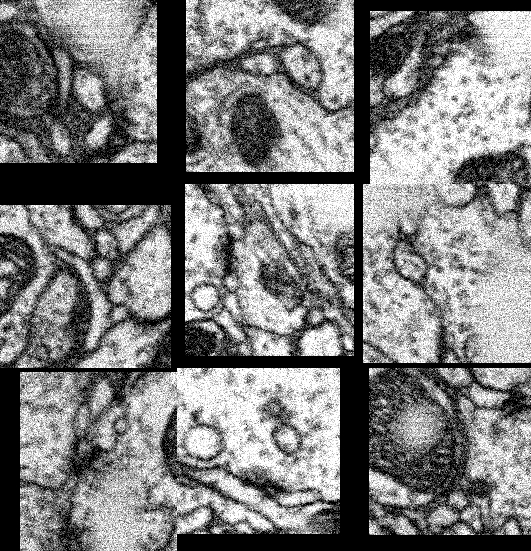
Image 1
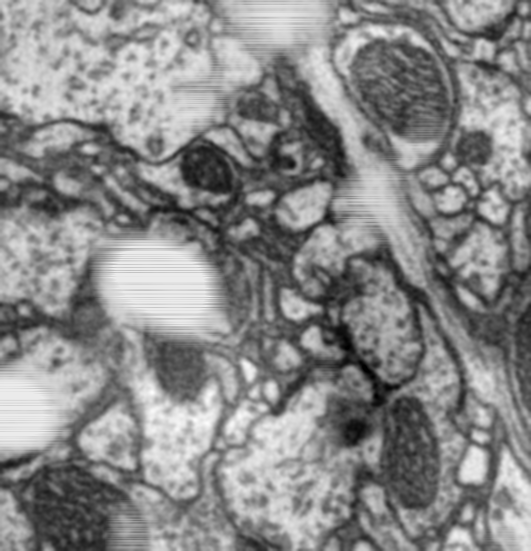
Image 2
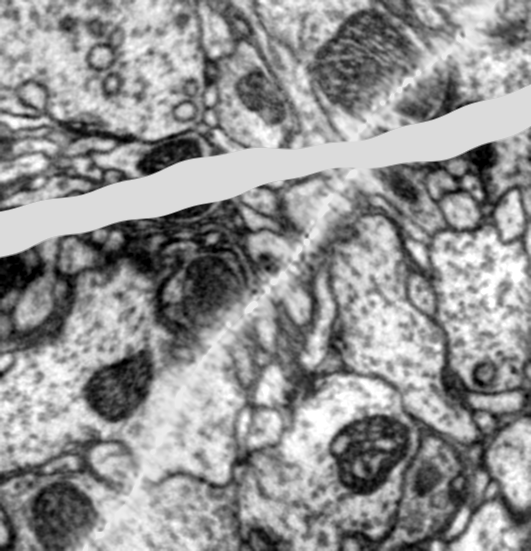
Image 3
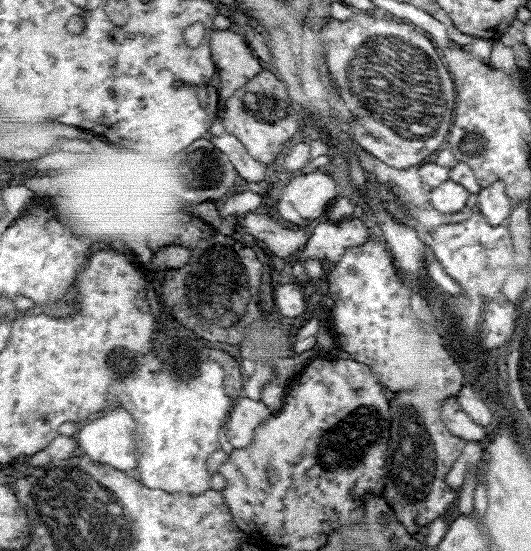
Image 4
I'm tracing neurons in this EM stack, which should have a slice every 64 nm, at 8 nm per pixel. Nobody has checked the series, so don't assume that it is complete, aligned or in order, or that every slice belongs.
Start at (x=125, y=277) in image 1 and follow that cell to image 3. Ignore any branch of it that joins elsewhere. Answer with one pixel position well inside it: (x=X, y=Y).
(x=522, y=459)

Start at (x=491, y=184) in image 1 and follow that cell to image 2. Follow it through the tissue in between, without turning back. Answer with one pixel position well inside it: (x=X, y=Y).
(x=491, y=206)

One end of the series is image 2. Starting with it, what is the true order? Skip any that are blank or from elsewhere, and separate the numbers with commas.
2, 4, 3, 1

